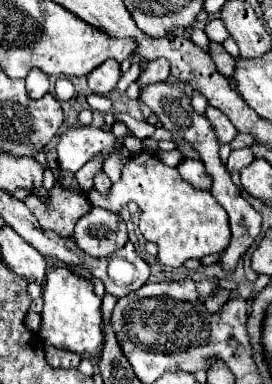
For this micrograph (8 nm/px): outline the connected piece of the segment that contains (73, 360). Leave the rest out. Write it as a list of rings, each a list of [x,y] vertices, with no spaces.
[[[47,346],[45,348],[45,356],[47,356],[49,364],[55,366],[55,368],[77,368],[79,362],[81,362],[79,354],[73,354],[73,352],[67,352],[67,350],[59,350],[55,346]]]

